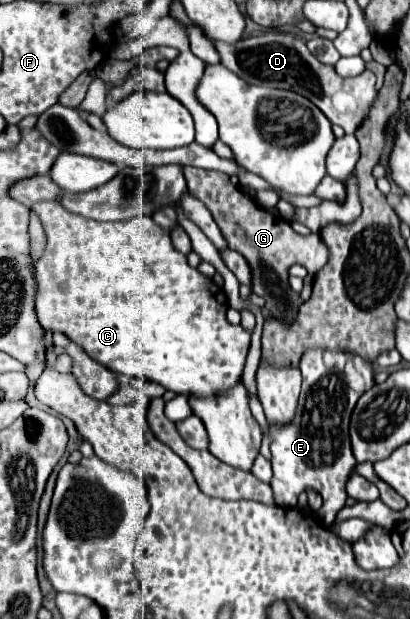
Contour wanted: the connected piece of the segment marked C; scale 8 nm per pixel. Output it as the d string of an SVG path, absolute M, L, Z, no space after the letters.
M44 201L44 203L36 203L32 207L46 231L48 237L48 245L44 255L38 259L36 263L36 275L38 275L38 301L36 301L36 313L38 313L38 321L42 323L44 329L48 329L50 333L54 331L62 331L66 333L74 343L78 343L92 359L96 359L98 363L102 363L104 367L108 367L114 373L126 375L126 377L138 377L138 379L146 379L146 381L156 381L162 387L174 391L174 393L186 393L190 397L216 397L222 395L230 389L234 389L240 379L242 379L242 371L244 371L244 363L246 363L246 355L250 349L250 333L242 327L242 325L230 325L226 321L226 309L228 309L228 301L226 301L226 293L222 287L218 287L212 279L204 277L202 273L198 273L198 269L192 269L186 261L186 257L178 251L174 251L170 235L166 231L162 231L152 217L146 215L138 215L138 219L126 221L126 223L102 223L102 221L90 221L86 217L74 215L70 211L66 211L58 201Z

